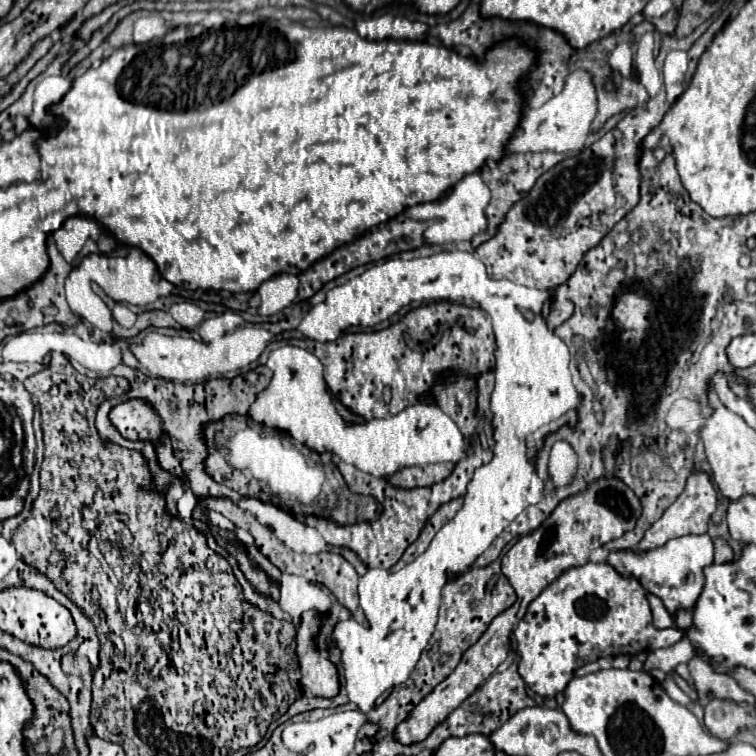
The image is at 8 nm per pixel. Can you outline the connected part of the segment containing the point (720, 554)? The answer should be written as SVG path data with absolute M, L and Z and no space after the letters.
M714 538L714 562L732 562L734 552L724 538Z

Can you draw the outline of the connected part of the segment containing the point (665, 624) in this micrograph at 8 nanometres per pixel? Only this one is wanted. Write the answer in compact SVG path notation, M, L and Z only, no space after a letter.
M646 594L646 598L650 602L650 610L652 610L652 616L654 616L654 626L656 628L670 628L674 624L674 620L668 614L668 610L664 608L664 604L660 602L660 598L656 598L654 594Z

